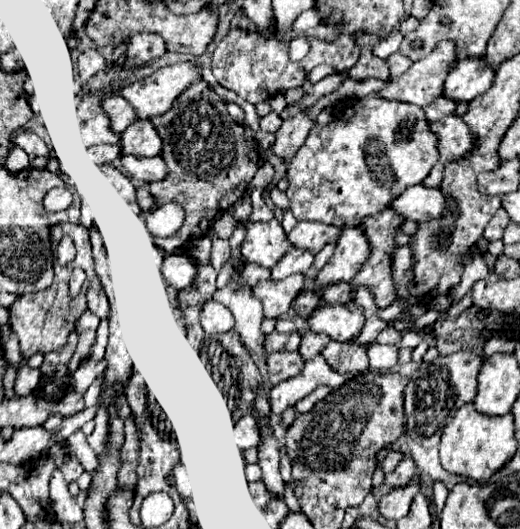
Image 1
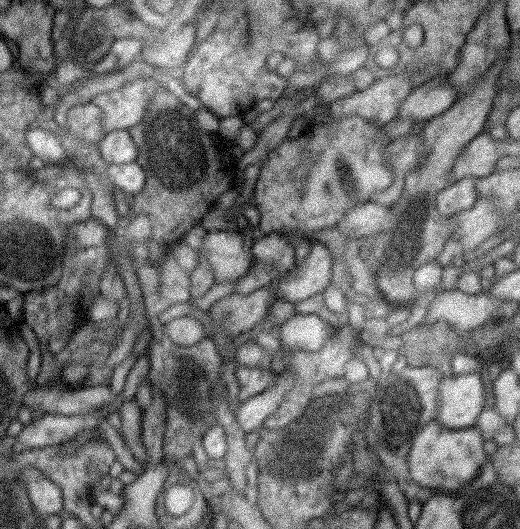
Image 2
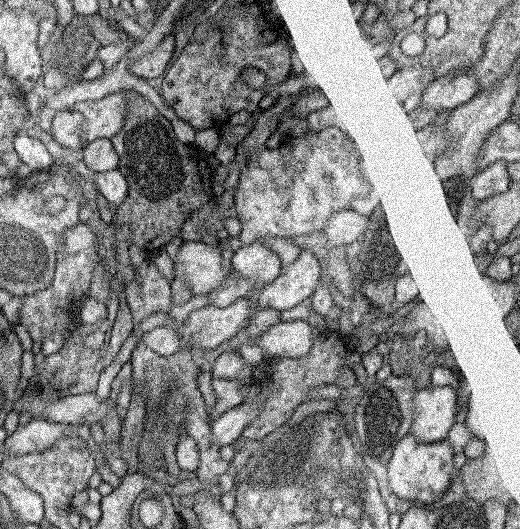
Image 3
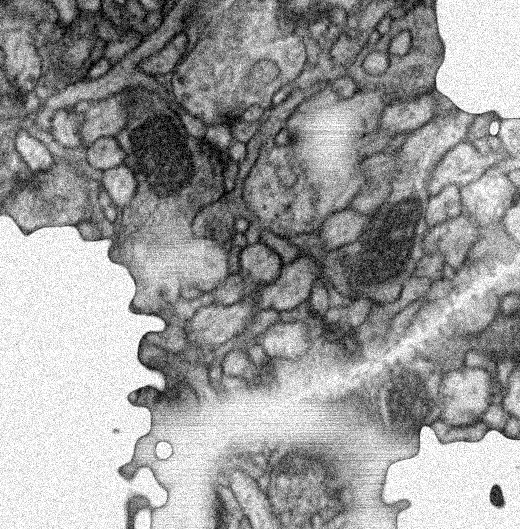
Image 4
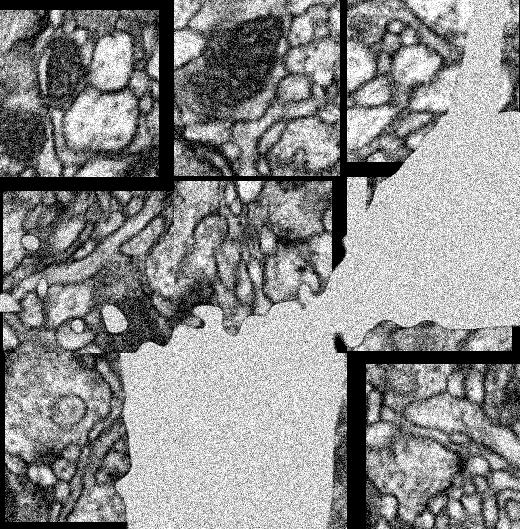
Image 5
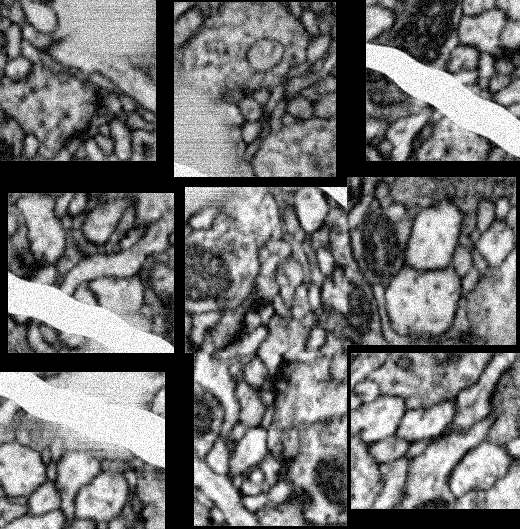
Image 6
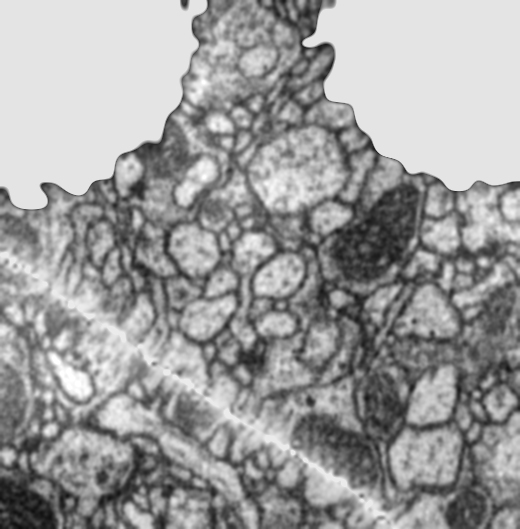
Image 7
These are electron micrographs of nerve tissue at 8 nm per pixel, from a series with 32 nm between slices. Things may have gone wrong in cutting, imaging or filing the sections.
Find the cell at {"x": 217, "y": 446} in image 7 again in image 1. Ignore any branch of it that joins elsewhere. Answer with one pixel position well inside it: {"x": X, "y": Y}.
{"x": 245, "y": 435}

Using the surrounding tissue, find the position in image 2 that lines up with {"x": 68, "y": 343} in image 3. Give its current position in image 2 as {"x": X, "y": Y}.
{"x": 75, "y": 339}

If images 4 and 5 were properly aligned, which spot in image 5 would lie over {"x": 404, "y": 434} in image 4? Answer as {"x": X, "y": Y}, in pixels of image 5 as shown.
{"x": 59, "y": 99}

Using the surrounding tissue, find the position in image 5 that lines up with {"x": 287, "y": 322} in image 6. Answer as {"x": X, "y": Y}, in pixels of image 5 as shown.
{"x": 230, "y": 300}

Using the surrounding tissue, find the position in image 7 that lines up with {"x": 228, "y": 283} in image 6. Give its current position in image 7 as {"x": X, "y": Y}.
{"x": 37, "y": 254}

